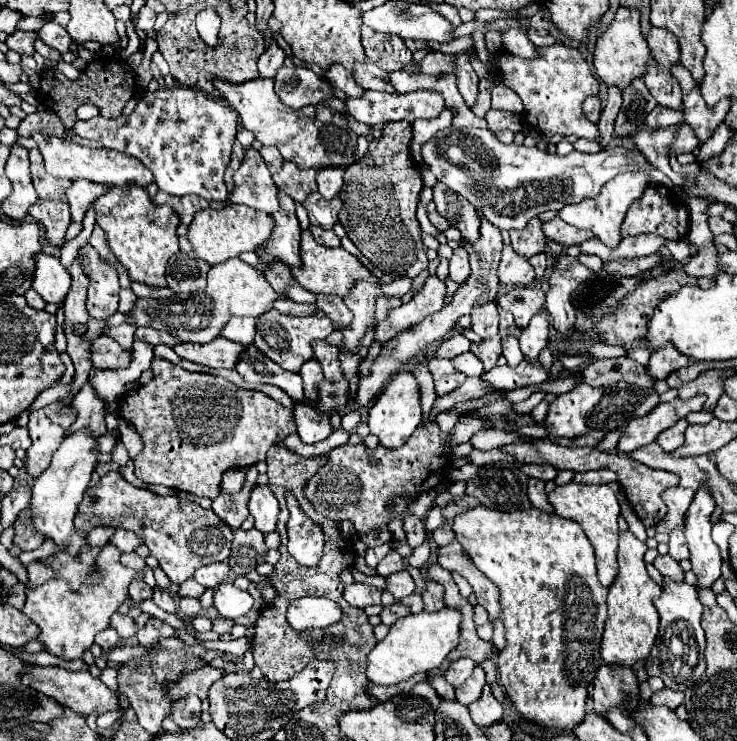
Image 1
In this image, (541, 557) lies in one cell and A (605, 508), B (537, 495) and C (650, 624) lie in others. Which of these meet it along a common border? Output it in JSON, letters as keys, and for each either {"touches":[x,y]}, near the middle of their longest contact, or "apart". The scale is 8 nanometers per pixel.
{"A":{"touches":[589,542]},"B":{"touches":[542,510]},"C":{"touches":[603,627]}}

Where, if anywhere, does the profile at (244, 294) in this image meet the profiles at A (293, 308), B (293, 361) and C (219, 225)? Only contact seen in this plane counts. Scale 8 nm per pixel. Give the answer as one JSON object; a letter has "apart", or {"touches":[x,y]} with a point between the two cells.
{"A":{"touches":[276,301]},"B":{"touches":[264,312]},"C":{"touches":[224,260]}}

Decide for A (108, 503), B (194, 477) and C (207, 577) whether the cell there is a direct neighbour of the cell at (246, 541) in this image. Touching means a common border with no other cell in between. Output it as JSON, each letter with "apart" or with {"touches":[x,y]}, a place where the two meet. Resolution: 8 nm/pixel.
{"A":{"touches":[230,545]},"B":"apart","C":{"touches":[229,567]}}

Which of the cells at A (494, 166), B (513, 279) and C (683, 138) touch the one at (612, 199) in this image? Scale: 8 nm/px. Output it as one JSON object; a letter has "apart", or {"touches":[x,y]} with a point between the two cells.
{"A":{"touches":[607,182]},"B":"apart","C":"apart"}

